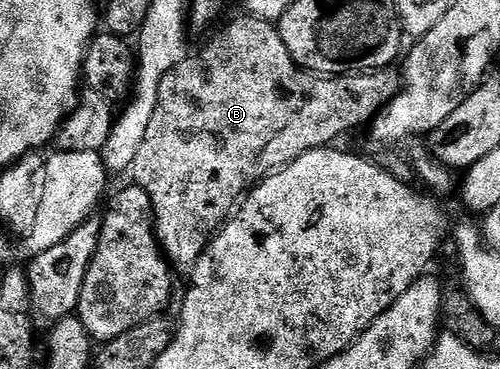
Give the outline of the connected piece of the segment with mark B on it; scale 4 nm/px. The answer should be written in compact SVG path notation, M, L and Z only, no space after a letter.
M245 16L230 22L199 54L191 53L182 63L172 68L162 79L159 88L159 100L156 102L156 112L149 121L148 132L145 133L144 144L137 153L132 167L133 181L152 200L154 210L154 233L158 236L158 245L162 247L162 253L168 259L171 267L186 266L193 267L200 255L206 250L210 239L218 233L226 224L226 219L235 213L236 207L241 203L244 195L253 190L262 179L269 174L275 174L277 170L283 170L290 162L295 162L300 156L304 156L310 150L321 150L329 147L341 134L354 130L357 126L373 123L376 115L383 110L391 100L402 90L401 73L397 69L387 68L385 70L371 70L365 74L339 74L337 76L323 76L311 74L303 70L292 60L288 48L284 48L284 40L280 36L277 25L266 22L262 18Z

